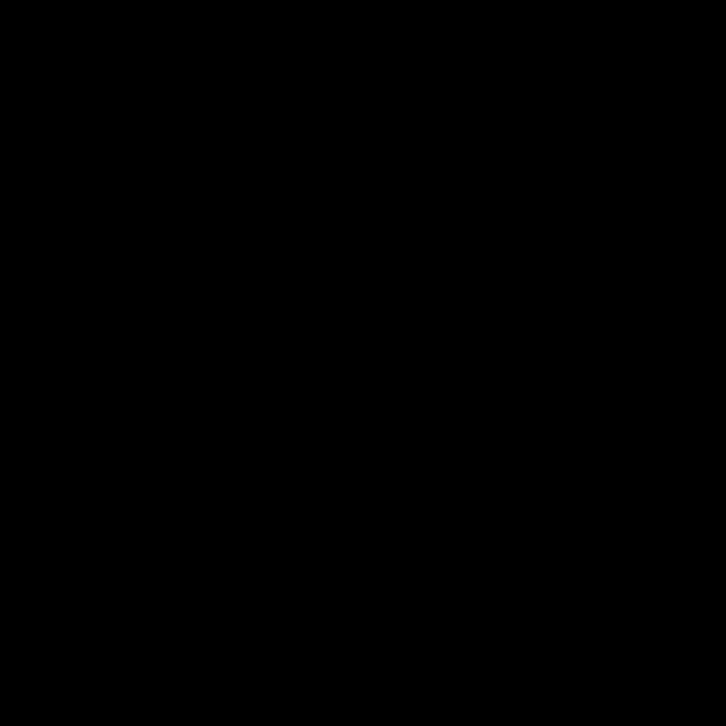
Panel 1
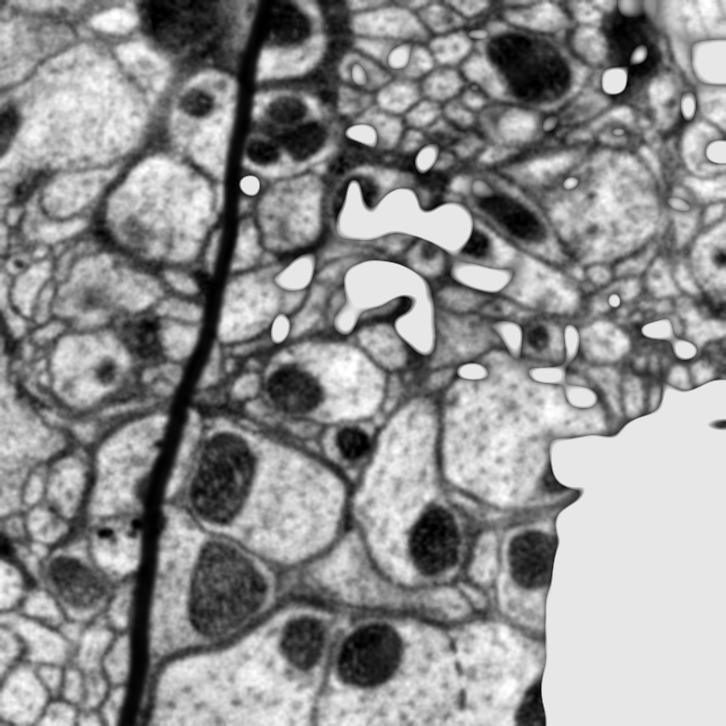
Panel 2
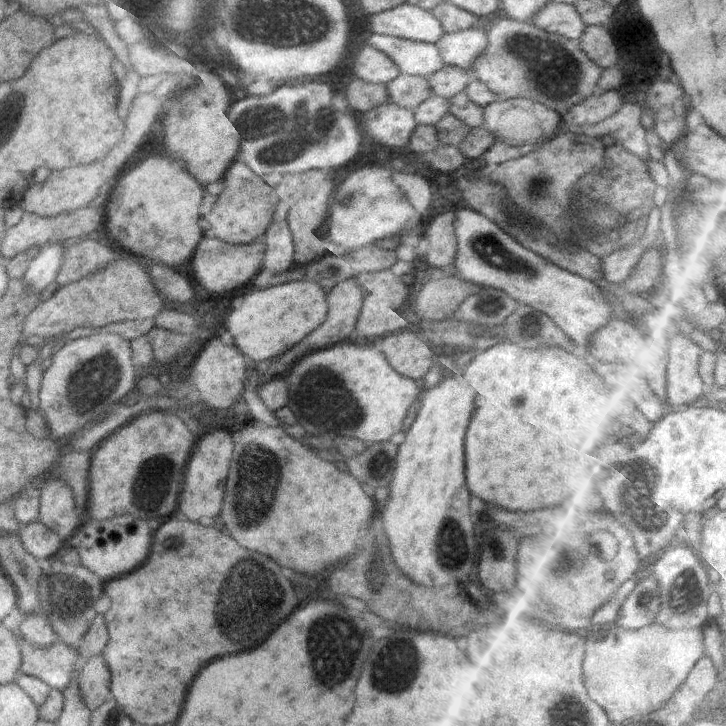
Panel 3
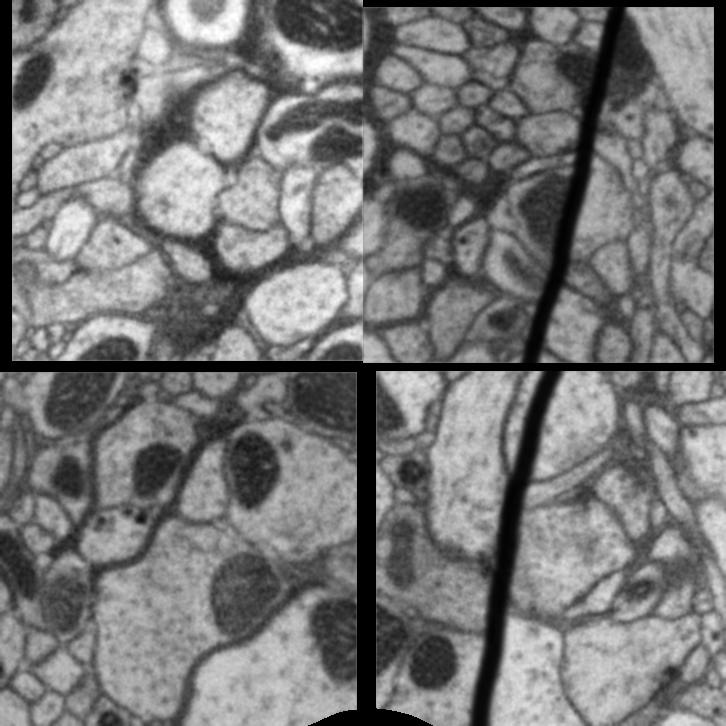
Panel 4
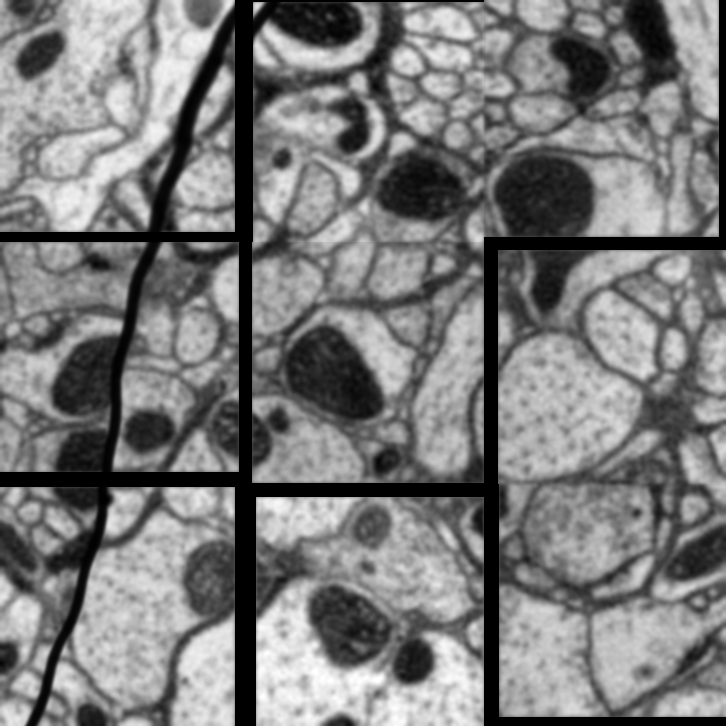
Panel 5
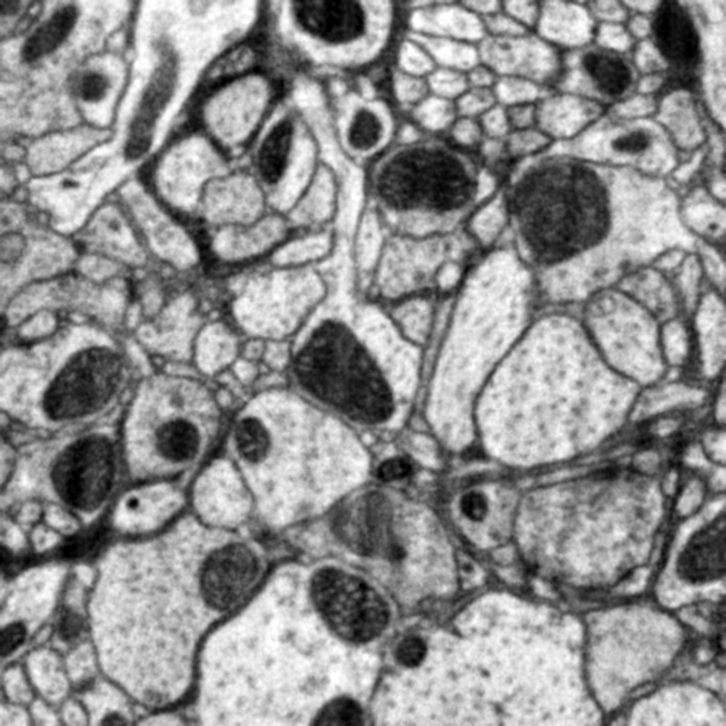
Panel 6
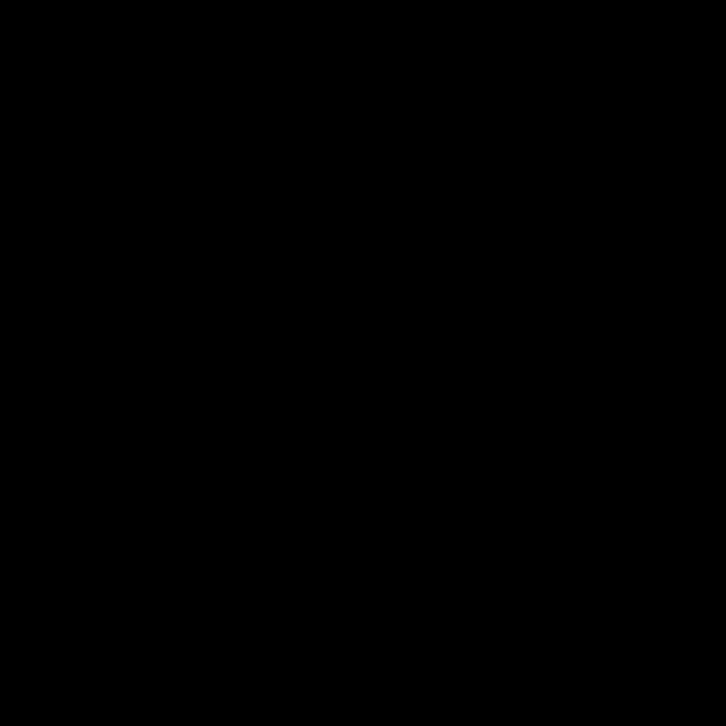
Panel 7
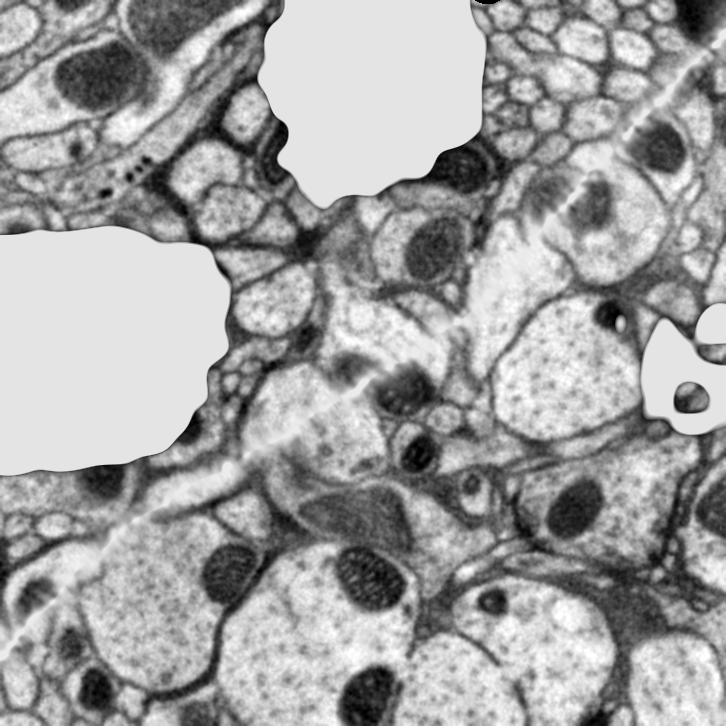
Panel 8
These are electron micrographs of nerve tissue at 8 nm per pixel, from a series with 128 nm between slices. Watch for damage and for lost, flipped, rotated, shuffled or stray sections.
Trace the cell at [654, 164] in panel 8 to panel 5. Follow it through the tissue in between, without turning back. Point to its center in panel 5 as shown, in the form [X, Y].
[625, 135]

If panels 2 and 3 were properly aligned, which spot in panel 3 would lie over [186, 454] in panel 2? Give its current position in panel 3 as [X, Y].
[217, 471]

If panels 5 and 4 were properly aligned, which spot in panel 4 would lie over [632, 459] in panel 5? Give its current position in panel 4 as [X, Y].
[614, 456]

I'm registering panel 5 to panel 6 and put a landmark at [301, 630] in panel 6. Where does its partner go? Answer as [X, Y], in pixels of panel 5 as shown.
[307, 640]

